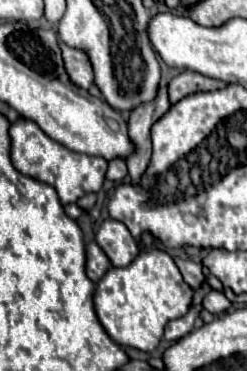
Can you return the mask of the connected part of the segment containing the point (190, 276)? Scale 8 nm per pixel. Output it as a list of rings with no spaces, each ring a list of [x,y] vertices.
[[[175,257],[175,263],[177,263],[177,267],[179,267],[179,271],[181,271],[183,279],[185,279],[185,283],[191,289],[197,291],[201,287],[201,279],[205,279],[205,275],[201,271],[201,263],[195,263],[191,259],[179,259],[179,257]]]

